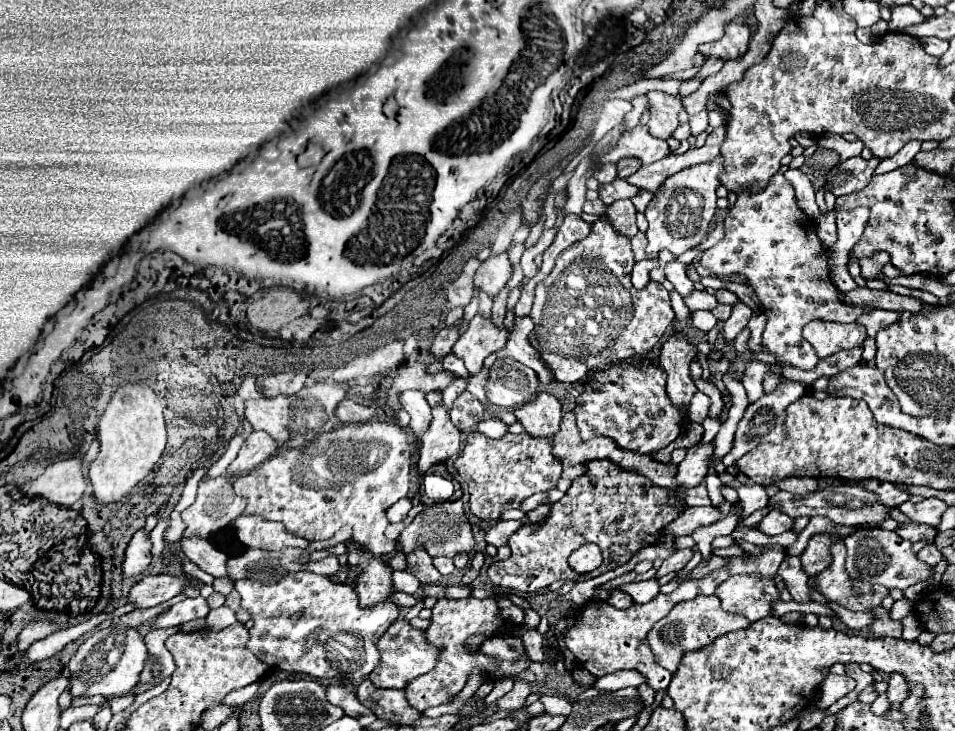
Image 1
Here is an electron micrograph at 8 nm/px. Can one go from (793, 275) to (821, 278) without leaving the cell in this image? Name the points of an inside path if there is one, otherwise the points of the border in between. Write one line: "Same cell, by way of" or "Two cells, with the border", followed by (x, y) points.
Same cell, by way of (809, 273)

